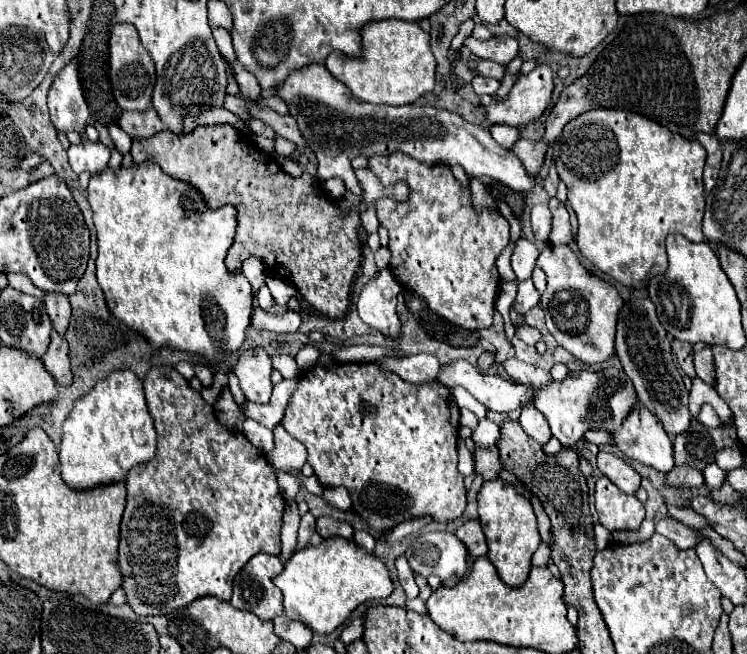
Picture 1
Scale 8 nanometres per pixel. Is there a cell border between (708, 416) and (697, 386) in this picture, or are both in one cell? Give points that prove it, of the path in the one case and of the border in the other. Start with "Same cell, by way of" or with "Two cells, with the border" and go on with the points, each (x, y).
Two cells, with the border (697, 418), (697, 416), (700, 414), (700, 409), (705, 404), (710, 404), (716, 410), (716, 413), (720, 416), (720, 419), (723, 421), (723, 425)

